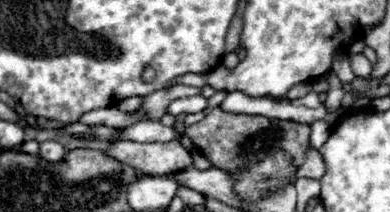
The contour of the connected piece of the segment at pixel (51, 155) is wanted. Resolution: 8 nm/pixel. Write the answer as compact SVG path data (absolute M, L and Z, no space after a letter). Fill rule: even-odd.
M53 140L43 142L43 144L41 144L41 152L39 152L39 156L41 156L41 158L45 158L45 160L49 160L49 162L63 160L63 156L65 156L65 154L67 154L67 150L65 150L59 142L53 142Z

